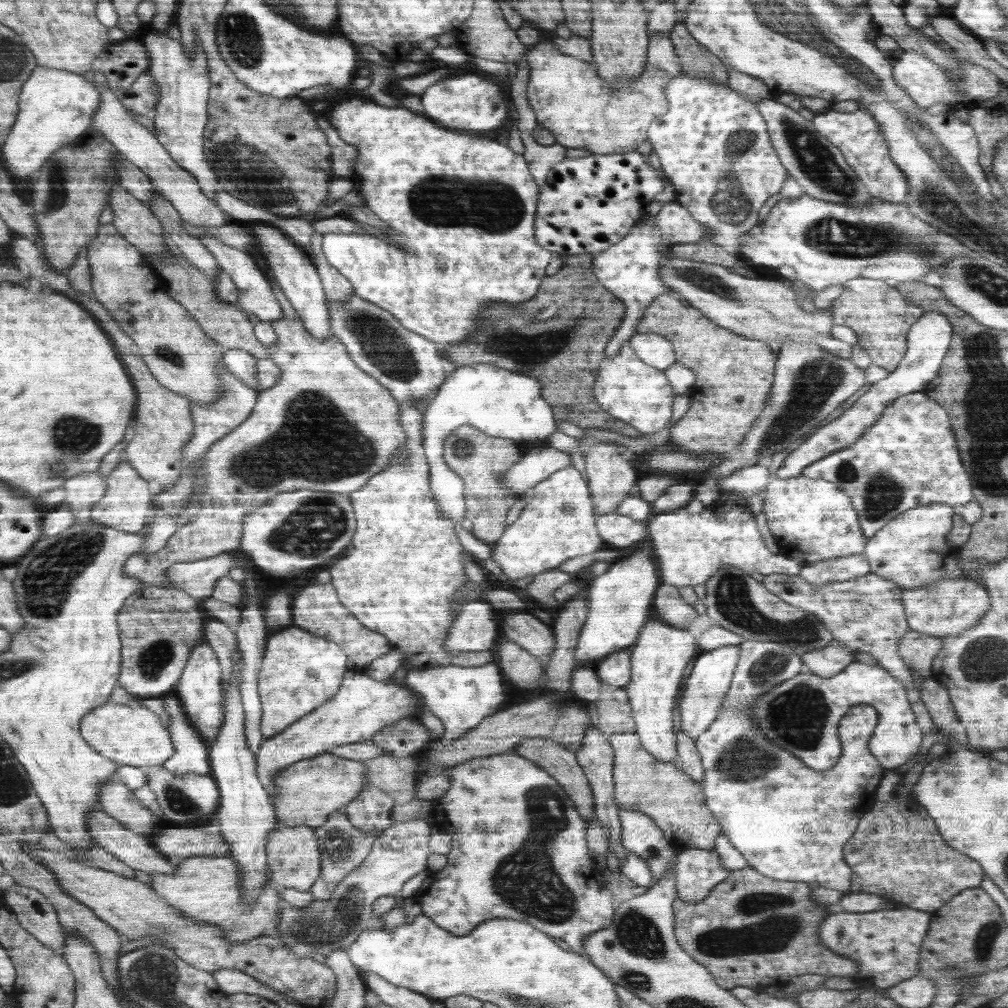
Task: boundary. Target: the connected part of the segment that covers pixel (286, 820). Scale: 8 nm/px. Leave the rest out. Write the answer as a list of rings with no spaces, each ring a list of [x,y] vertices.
[[[331,752],[322,753],[309,759],[302,759],[292,766],[286,767],[284,771],[278,771],[273,778],[277,791],[273,795],[269,795],[271,805],[277,813],[277,828],[309,826],[315,829],[322,826],[334,811],[342,810],[353,798],[356,798],[362,787],[369,783],[368,780],[369,776],[366,774],[366,767],[362,765],[362,761],[334,756]]]

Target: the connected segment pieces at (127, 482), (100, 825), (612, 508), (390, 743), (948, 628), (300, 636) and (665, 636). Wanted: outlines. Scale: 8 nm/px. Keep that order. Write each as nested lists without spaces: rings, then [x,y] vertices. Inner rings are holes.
[[[120,463],[111,472],[106,480],[106,494],[87,509],[84,515],[104,526],[136,533],[148,522],[154,491],[146,480],[138,476],[138,471],[130,463]]]
[[[96,809],[89,812],[87,818],[87,828],[89,828],[89,836],[93,838],[93,842],[98,843],[100,848],[106,849],[106,852],[118,857],[118,860],[125,862],[136,870],[139,875],[166,873],[170,874],[175,871],[177,862],[171,861],[161,852],[149,843],[149,837],[134,832],[132,829],[123,825],[116,817],[110,816],[102,809]]]
[[[596,443],[588,448],[584,456],[584,468],[586,468],[586,478],[589,481],[589,497],[595,517],[616,513],[620,503],[633,494],[637,482],[641,478],[639,471],[622,454],[618,453],[613,444]]]
[[[418,717],[403,718],[373,736],[373,743],[395,759],[418,755],[430,742],[435,740]]]
[[[946,577],[933,585],[902,589],[901,599],[909,630],[930,636],[956,636],[974,626],[991,605],[989,594],[982,584],[977,585],[967,578]]]
[[[288,626],[267,640],[258,673],[257,689],[261,703],[261,733],[265,740],[280,734],[328,700],[332,700],[346,674],[347,656],[337,642]]]
[[[656,615],[646,619],[631,649],[631,677],[625,687],[636,734],[648,752],[660,761],[676,764],[676,740],[672,732],[672,708],[684,670],[690,666],[697,648],[696,638],[687,629],[661,621]]]

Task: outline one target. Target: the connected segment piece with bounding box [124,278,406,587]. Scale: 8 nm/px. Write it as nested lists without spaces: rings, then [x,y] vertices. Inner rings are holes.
[[[268,278],[268,281],[283,312],[278,320],[271,322],[277,341],[268,348],[268,358],[281,370],[279,381],[260,392],[253,414],[241,427],[234,428],[225,439],[218,440],[206,451],[201,463],[202,476],[206,480],[201,500],[203,507],[197,518],[185,524],[186,528],[180,528],[168,540],[170,544],[166,544],[166,548],[150,555],[134,555],[126,561],[126,576],[136,577],[142,585],[171,586],[165,570],[174,564],[238,552],[247,512],[261,507],[282,492],[314,490],[350,495],[362,489],[378,472],[385,470],[394,453],[398,453],[406,443],[405,430],[398,420],[400,405],[389,389],[354,364],[338,337],[330,335],[325,341],[319,341],[308,332],[304,321],[282,292],[281,285],[275,278]]]

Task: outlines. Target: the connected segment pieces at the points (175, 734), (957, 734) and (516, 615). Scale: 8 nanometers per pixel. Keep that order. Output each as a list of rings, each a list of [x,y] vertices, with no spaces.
[[[166,693],[162,697],[162,704],[169,716],[166,728],[169,728],[176,748],[174,754],[162,764],[163,767],[178,776],[188,773],[210,774],[208,744],[189,721],[178,696]]]
[[[928,677],[921,684],[919,692],[921,701],[932,717],[932,722],[938,728],[946,729],[955,738],[958,747],[968,748],[969,740],[965,727],[956,716],[946,686]]]
[[[508,611],[502,616],[502,636],[514,641],[534,656],[550,656],[555,649],[555,634],[530,612]]]

